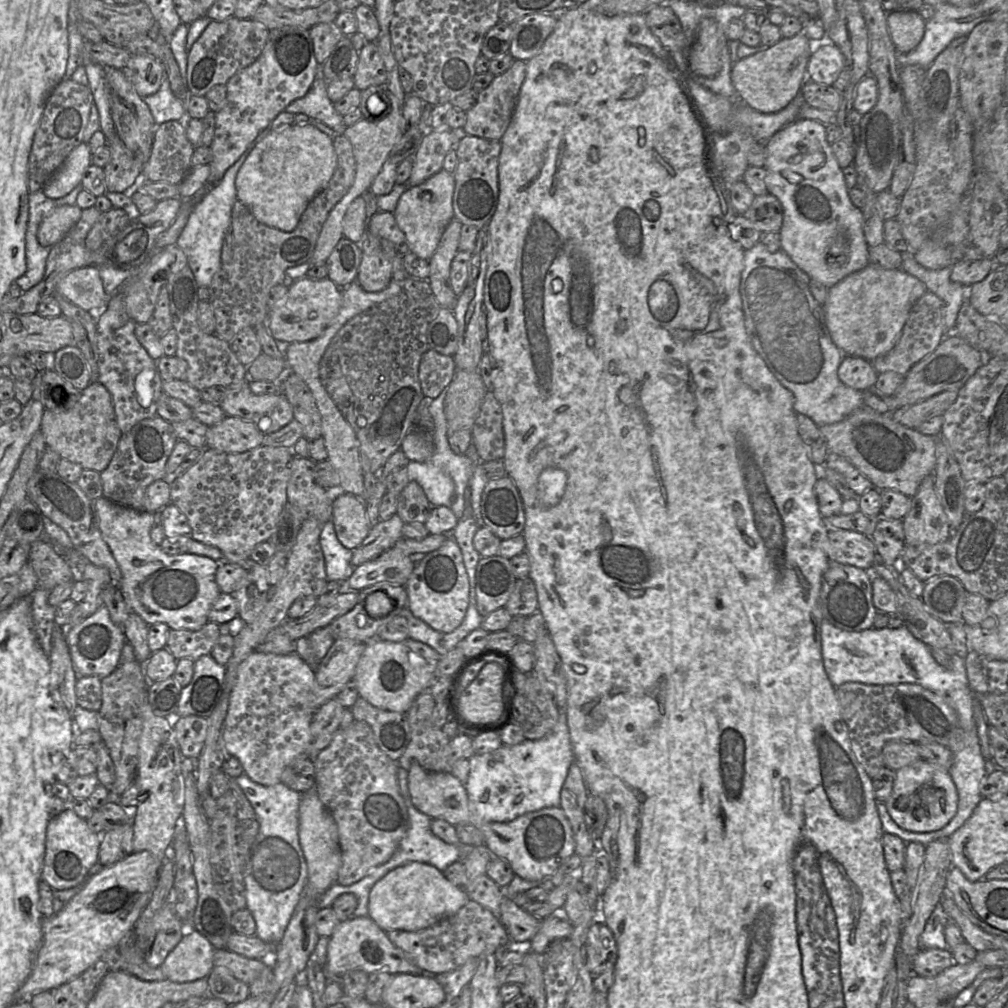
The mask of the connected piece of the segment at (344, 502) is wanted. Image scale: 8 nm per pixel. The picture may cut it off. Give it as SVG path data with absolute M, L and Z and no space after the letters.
M351 493L340 494L333 500L332 520L338 540L350 550L362 544L371 529L365 501Z

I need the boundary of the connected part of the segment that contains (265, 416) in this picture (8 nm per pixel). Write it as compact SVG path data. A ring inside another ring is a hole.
M249 378L223 388L219 405L227 416L253 422L264 435L280 430L294 419L293 408L283 393L254 394L249 387Z

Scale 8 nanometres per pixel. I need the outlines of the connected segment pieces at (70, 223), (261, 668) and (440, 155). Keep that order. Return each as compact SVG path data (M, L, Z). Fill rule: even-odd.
M63 205L55 208L40 223L37 231L38 242L44 247L53 247L79 221L82 209L77 205Z
M254 651L238 666L225 718L223 740L230 756L241 762L244 773L254 782L265 786L280 782L284 768L299 755L305 754L311 742L310 725L314 710L313 669L297 652L287 655Z
M451 129L428 130L413 159L413 168L407 187L417 186L443 169L449 151L455 150L460 132Z

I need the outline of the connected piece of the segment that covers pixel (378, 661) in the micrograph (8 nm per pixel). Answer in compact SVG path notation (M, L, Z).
M410 637L401 642L374 639L367 643L352 680L356 683L359 696L373 706L406 713L415 698L433 684L440 657L432 647Z

